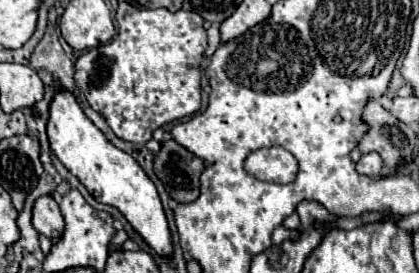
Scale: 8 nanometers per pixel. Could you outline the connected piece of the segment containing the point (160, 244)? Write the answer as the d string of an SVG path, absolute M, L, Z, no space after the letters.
M55 86L55 98L49 106L47 136L51 150L61 164L77 176L77 180L93 194L97 202L115 206L131 222L131 226L143 236L143 240L159 254L171 256L171 234L169 224L153 182L147 178L143 168L123 150L115 148L103 132L83 114L75 96L61 86Z

